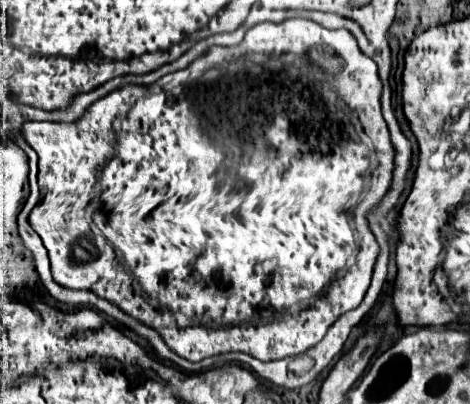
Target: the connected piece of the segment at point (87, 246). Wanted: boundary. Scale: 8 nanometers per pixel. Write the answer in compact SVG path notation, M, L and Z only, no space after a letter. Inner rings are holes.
M292 18L287 19L281 23L273 23L273 22L263 22L257 24L250 29L248 29L248 33L246 33L246 37L242 40L240 45L231 46L231 47L223 47L223 46L213 46L208 51L202 55L201 57L194 60L189 66L188 69L184 69L184 71L176 71L176 73L170 73L170 75L164 75L162 79L158 79L154 85L148 85L148 87L138 87L138 85L124 85L124 87L120 87L120 89L116 89L116 91L112 91L110 95L106 95L104 99L100 99L100 101L94 101L90 107L88 107L88 111L80 117L80 119L76 119L76 121L72 121L72 123L56 123L56 121L26 121L24 125L22 125L22 137L26 139L26 143L36 151L36 155L38 155L38 185L40 185L40 203L32 209L32 213L30 213L30 225L32 225L32 229L42 237L42 241L44 241L44 247L48 249L48 257L50 257L50 265L52 265L52 277L54 277L54 281L56 283L60 283L62 287L68 287L68 289L88 289L88 291L92 291L92 293L96 293L98 297L102 297L102 299L106 299L106 301L110 301L110 303L114 303L116 307L122 307L122 311L126 313L126 315L130 315L130 317L134 317L134 319L138 319L140 323L144 323L144 325L148 325L148 327L152 327L152 329L156 329L158 333L160 333L160 337L164 339L166 344L174 351L174 353L178 353L178 355L182 355L184 359L188 359L188 361L202 361L202 359L206 359L206 357L212 357L212 355L220 355L220 353L228 353L228 351L242 351L242 353L248 353L248 355L254 355L258 361L278 361L278 359L284 359L284 357L294 357L294 355L300 355L302 351L308 351L310 347L314 347L324 335L326 335L326 331L328 331L328 327L342 315L342 313L346 313L346 311L350 311L350 309L354 309L354 307L358 307L360 305L360 301L364 299L364 293L368 291L368 287L370 287L370 281L372 281L372 273L374 273L374 263L376 263L376 257L378 257L378 253L380 253L380 247L378 247L378 243L376 243L376 237L372 235L372 231L370 231L370 227L368 227L368 221L366 221L366 215L368 215L368 211L372 209L372 207L376 207L382 199L384 199L384 195L392 189L392 179L394 179L394 147L392 145L389 130L387 128L387 124L382 116L381 111L381 103L380 97L382 95L382 81L380 81L380 77L378 77L378 67L376 67L376 63L370 59L370 57L366 57L362 51L360 51L360 47L352 47L352 59L342 59L342 69L346 69L346 79L336 79L336 77L340 77L340 73L342 73L342 69L336 73L336 75L332 75L334 79L332 79L332 83L334 83L334 87L336 87L336 91L342 95L342 99L354 109L350 109L342 99L340 99L340 95L336 93L336 99L332 99L332 95L330 95L330 91L326 89L326 87L322 87L322 85L330 85L330 83L326 83L326 79L324 79L324 83L322 83L322 76L317 74L315 70L322 70L322 45L316 45L316 47L312 47L310 49L310 61L309 61L309 51L308 55L302 55L302 31L310 31L310 27L314 27L314 21L310 21L310 19L300 19ZM312 103L314 105L326 105L326 103L336 103L336 109L334 109L334 113L332 111L328 111L328 109L312 109ZM122 113L126 113L124 115L124 119L120 119L120 129L118 131L112 131L112 121L118 117L118 115L122 115ZM367 137L367 145L366 147L364 143L362 143L362 139ZM380 159L380 169L373 173L376 169L370 172L370 164L377 163L379 164ZM96 173L98 173L98 183L100 183L100 187L102 187L102 193L100 193L100 199L98 199L98 203L96 203L96 209L94 209L94 215L88 211L88 203L92 201L92 197L94 195L98 195L98 187L96 187ZM372 176L372 181L370 181L370 191L366 193L366 197L362 199L362 191L364 191L364 185L368 183L368 179ZM96 227L102 231L102 235L108 239L100 239L98 235L96 235ZM114 249L118 249L120 253L122 253L122 263L124 263L124 267L130 271L130 275L126 275L126 271L122 271L122 263L118 263L118 255L114 255ZM130 277L132 277L132 281L134 283L138 283L140 285L140 289L142 289L142 293L148 297L148 299L152 299L150 301L150 307L146 307L146 303L142 303L142 299L138 299L138 295L142 295L140 291L130 291ZM154 301L158 301L162 307L166 307L168 311L172 311L172 313L176 313L176 315L184 315L184 317L190 317L190 319L196 319L196 323L200 325L200 327L182 327L182 323L178 323L178 317L174 317L174 319L170 319L170 315L158 315L158 305L154 305ZM294 305L298 305L298 311L294 313L294 311L290 311L290 307L294 307Z

